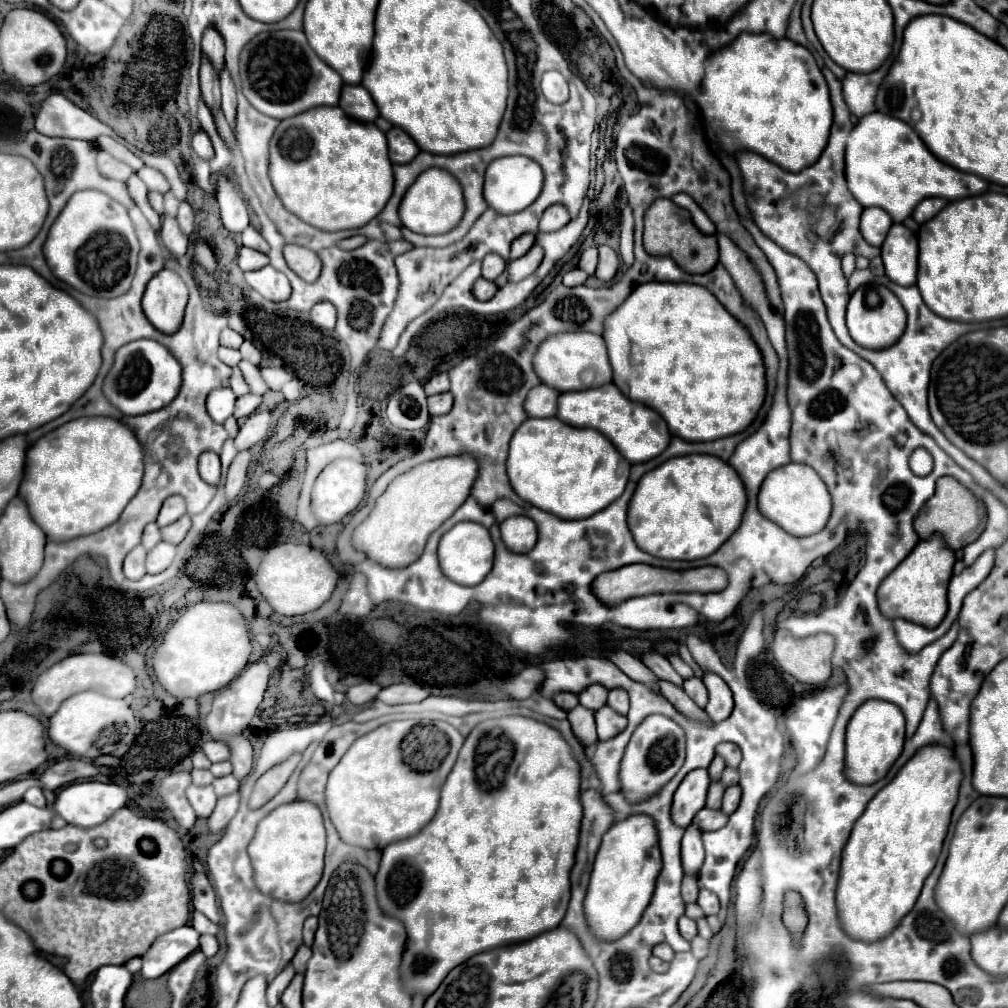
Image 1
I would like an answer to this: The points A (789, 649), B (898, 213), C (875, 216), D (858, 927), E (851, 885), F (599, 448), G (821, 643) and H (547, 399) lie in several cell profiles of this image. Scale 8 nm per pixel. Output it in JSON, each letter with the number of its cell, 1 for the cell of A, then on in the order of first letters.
{"A":1,"B":2,"C":3,"D":4,"E":4,"F":5,"G":1,"H":6}

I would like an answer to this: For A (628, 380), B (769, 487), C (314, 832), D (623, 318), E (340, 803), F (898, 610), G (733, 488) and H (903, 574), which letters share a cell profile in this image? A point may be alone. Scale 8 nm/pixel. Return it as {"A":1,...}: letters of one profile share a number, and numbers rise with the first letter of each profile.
{"A":1,"B":2,"C":3,"D":1,"E":4,"F":5,"G":6,"H":5}

